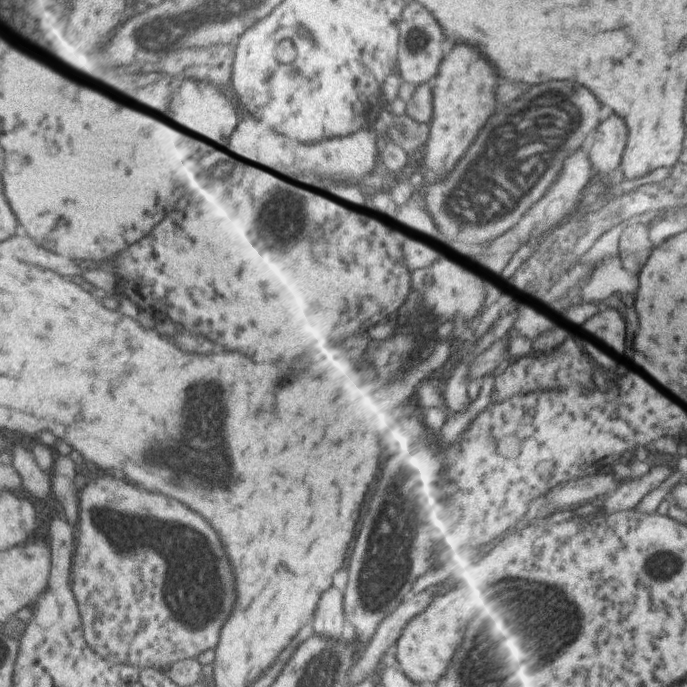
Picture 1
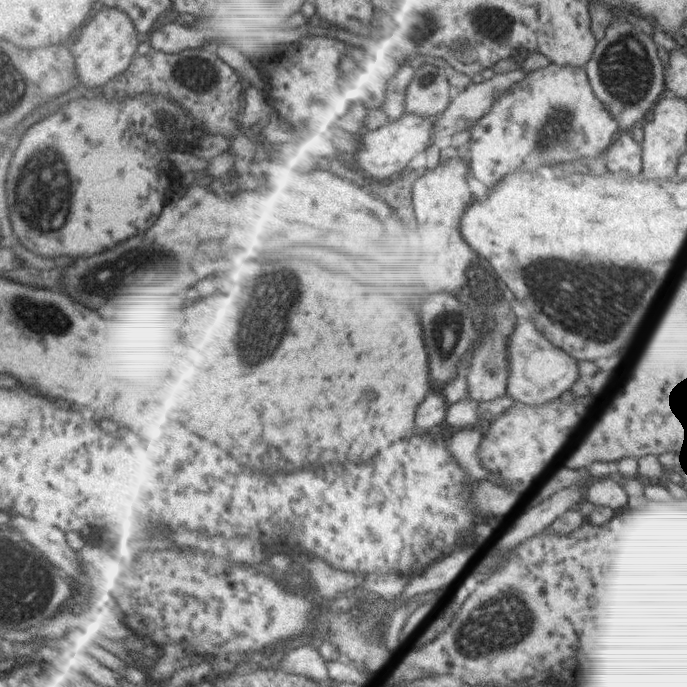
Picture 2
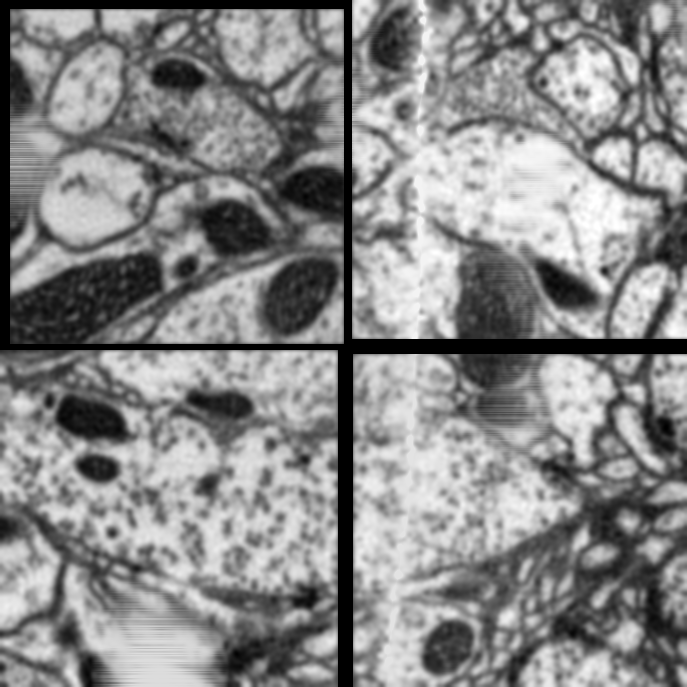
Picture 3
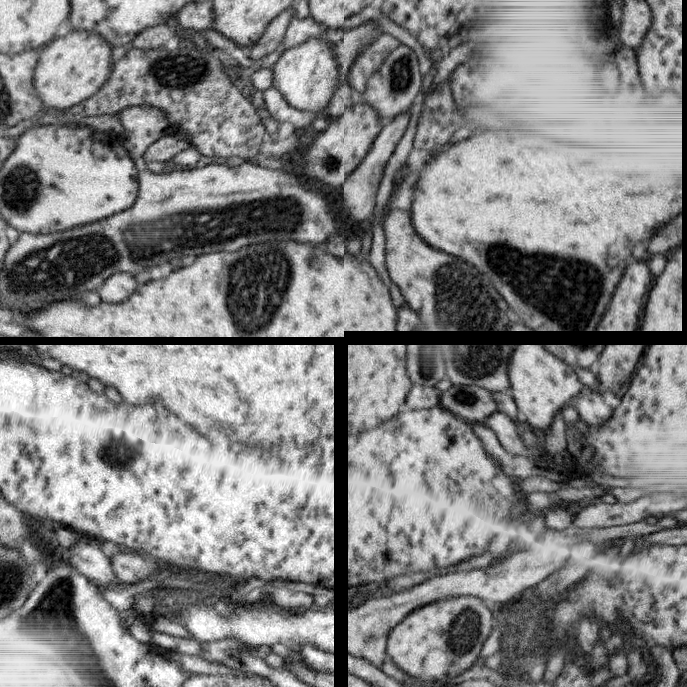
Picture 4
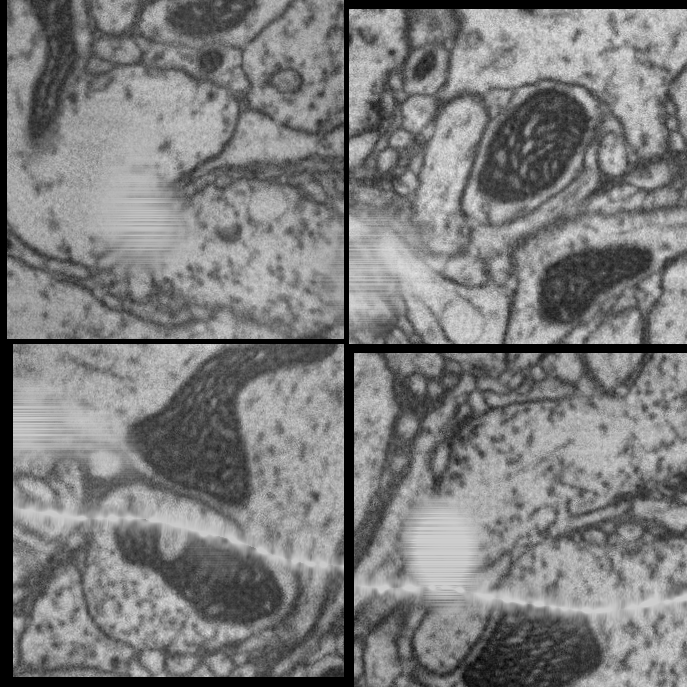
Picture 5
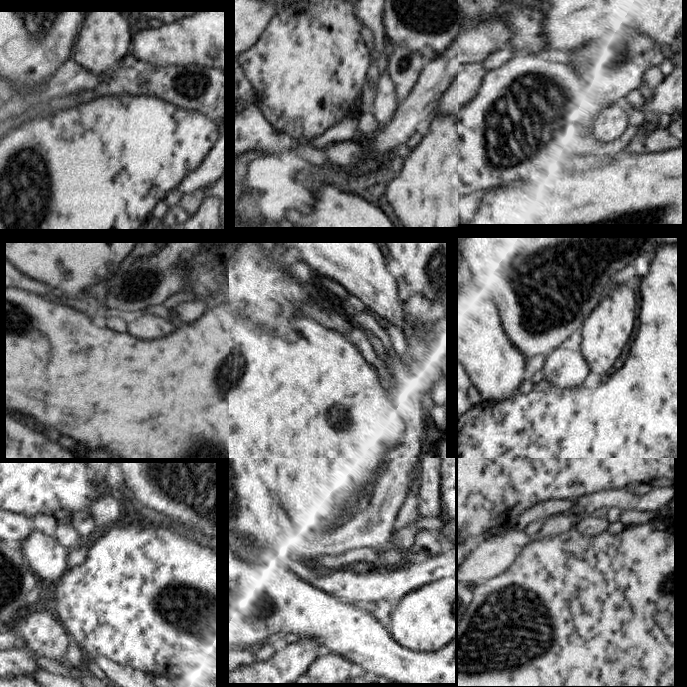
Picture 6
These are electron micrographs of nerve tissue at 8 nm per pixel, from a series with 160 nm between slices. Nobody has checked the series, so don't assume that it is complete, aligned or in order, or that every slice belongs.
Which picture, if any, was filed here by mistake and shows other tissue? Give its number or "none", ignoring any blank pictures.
none

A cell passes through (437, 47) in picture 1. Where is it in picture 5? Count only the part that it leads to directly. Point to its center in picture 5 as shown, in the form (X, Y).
(428, 70)

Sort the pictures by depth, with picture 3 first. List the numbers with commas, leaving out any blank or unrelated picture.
3, 4, 2, 6, 5, 1

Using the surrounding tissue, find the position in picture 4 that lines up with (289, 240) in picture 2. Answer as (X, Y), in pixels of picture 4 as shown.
(262, 235)

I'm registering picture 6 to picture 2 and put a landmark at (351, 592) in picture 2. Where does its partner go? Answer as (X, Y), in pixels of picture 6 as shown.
(336, 580)

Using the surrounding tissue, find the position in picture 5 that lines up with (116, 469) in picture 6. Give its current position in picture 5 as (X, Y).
(137, 448)

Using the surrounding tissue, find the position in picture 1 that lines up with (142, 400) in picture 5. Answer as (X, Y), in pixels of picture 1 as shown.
(138, 408)

